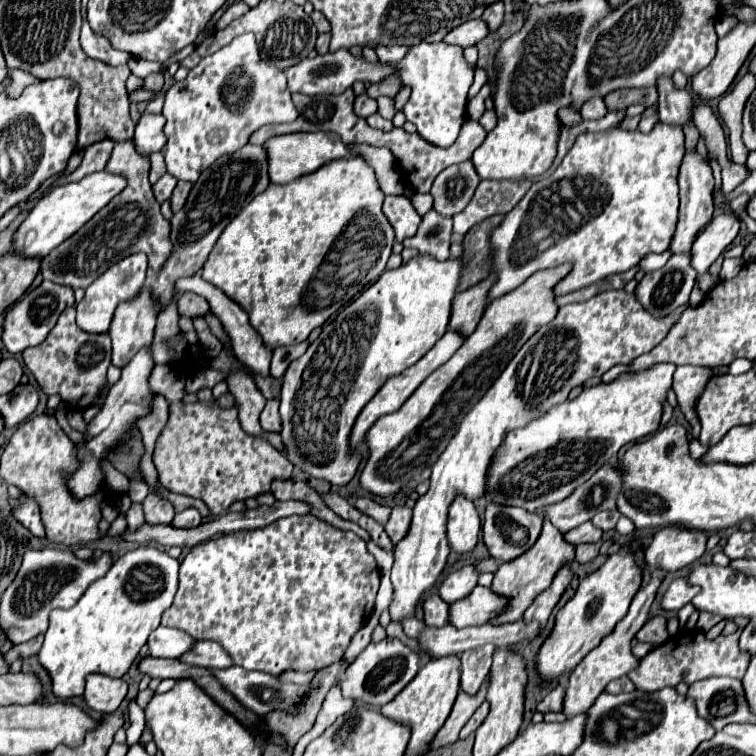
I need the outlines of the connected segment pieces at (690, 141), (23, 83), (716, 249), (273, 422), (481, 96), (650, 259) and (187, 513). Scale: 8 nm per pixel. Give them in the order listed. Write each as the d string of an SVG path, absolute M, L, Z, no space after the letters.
M692 122L692 124L688 124L684 129L685 134L685 149L686 151L692 151L696 148L698 140L700 138L700 133L698 132L696 126Z
M10 72L8 76L12 78L12 84L6 88L8 96L18 96L28 84L34 84L36 82L36 78L34 76L28 76L26 72Z
M734 212L716 216L696 238L692 246L692 268L698 276L706 274L710 264L728 248L728 244L738 236L740 220Z
M272 398L266 402L266 408L260 416L260 424L264 430L270 430L270 432L280 432L280 414L278 414L278 404L280 404L280 398Z
M486 83L480 90L480 92L469 101L467 106L467 114L473 120L479 120L485 111L484 102L491 94L491 86Z
M664 252L664 254L646 254L640 262L638 262L638 268L644 272L644 274L650 274L650 272L656 272L660 270L670 258L670 252Z
M186 508L184 512L180 512L180 514L174 516L172 526L176 526L176 528L194 528L194 526L198 526L200 522L202 522L200 512L198 512L196 508Z

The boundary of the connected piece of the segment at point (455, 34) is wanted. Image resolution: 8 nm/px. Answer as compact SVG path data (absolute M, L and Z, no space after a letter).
M476 18L476 20L468 20L468 22L456 26L454 30L450 30L448 36L444 38L444 42L468 48L468 46L474 46L476 42L480 42L482 38L486 38L486 34L488 34L488 24L482 18Z

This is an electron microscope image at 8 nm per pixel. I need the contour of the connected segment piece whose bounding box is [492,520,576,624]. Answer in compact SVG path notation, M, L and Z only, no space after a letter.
M544 520L540 538L532 544L532 548L528 552L524 552L522 556L498 566L498 570L494 574L492 590L496 590L496 594L508 596L510 606L508 606L508 610L504 614L500 614L496 620L492 620L492 624L504 624L504 622L520 620L524 610L528 608L528 604L532 604L532 600L552 584L556 572L562 566L566 566L568 562L572 562L574 554L576 554L576 546L572 542L568 542L564 538L564 534L550 524L550 520Z

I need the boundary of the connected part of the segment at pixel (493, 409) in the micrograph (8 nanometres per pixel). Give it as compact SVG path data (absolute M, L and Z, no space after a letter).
M608 290L586 302L562 306L556 318L542 326L518 350L496 384L492 384L472 412L466 414L456 436L432 466L430 488L416 500L410 530L394 548L394 600L390 606L394 622L414 616L420 598L442 576L450 554L446 538L448 508L456 496L464 496L472 502L488 496L492 458L502 446L506 434L548 414L552 406L562 404L570 390L582 386L588 378L602 376L614 364L630 364L632 358L650 352L664 340L668 328L676 322L676 316L680 316L682 310L684 308L678 308L668 320L656 320L640 308L632 294L626 294L624 290Z

